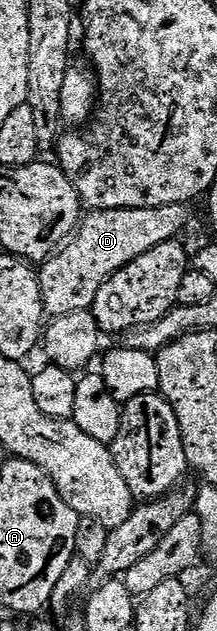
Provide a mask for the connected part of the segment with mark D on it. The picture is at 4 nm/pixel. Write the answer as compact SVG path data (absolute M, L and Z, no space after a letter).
M186 204L155 206L148 209L111 209L110 211L89 211L82 218L71 238L60 249L53 252L37 271L39 289L43 295L46 316L52 317L63 313L88 311L92 308L99 289L116 271L123 269L135 258L149 252L155 245L177 239L189 221L190 208Z

